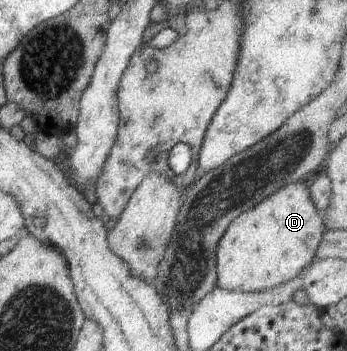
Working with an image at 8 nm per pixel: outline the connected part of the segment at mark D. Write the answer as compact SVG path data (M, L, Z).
M303 180L279 188L248 212L240 214L240 218L233 220L224 231L216 247L217 286L235 293L257 293L291 281L311 264L324 231L323 216L316 210Z

